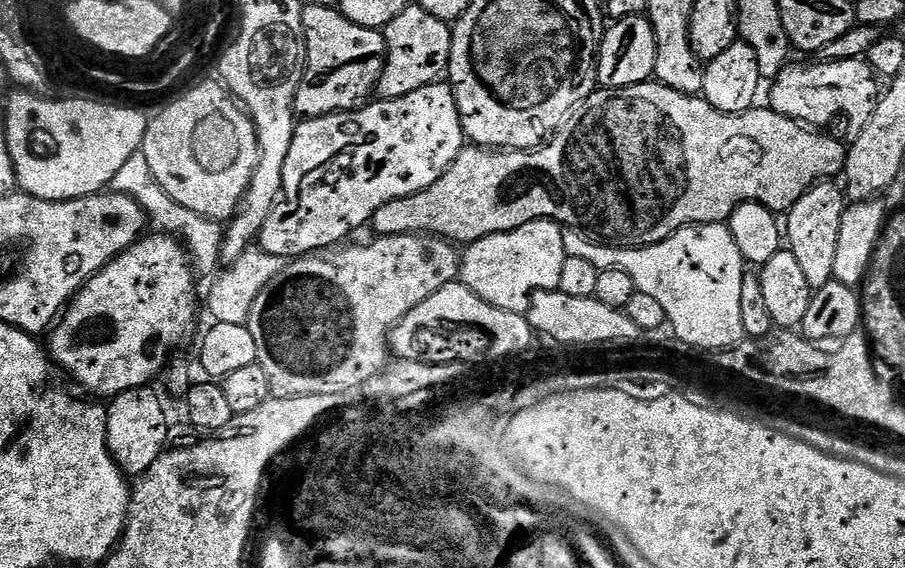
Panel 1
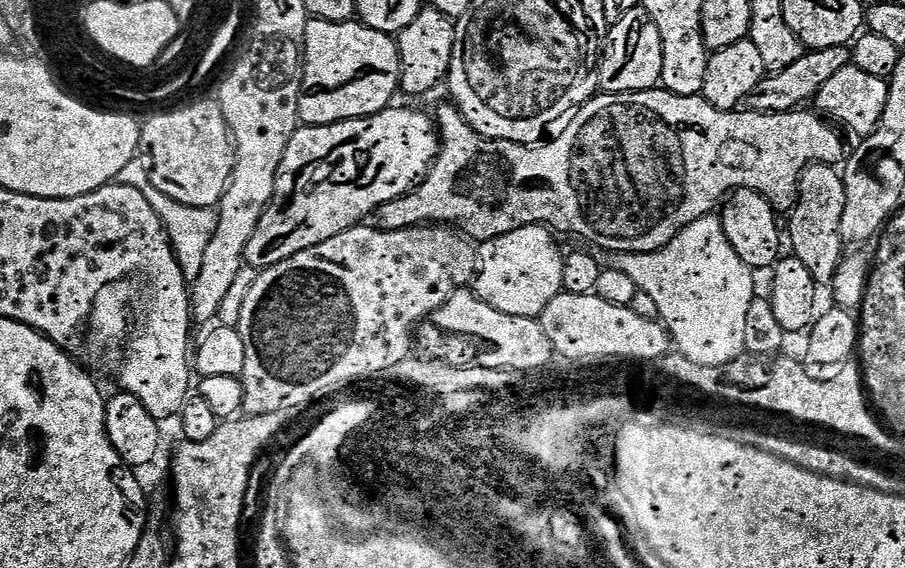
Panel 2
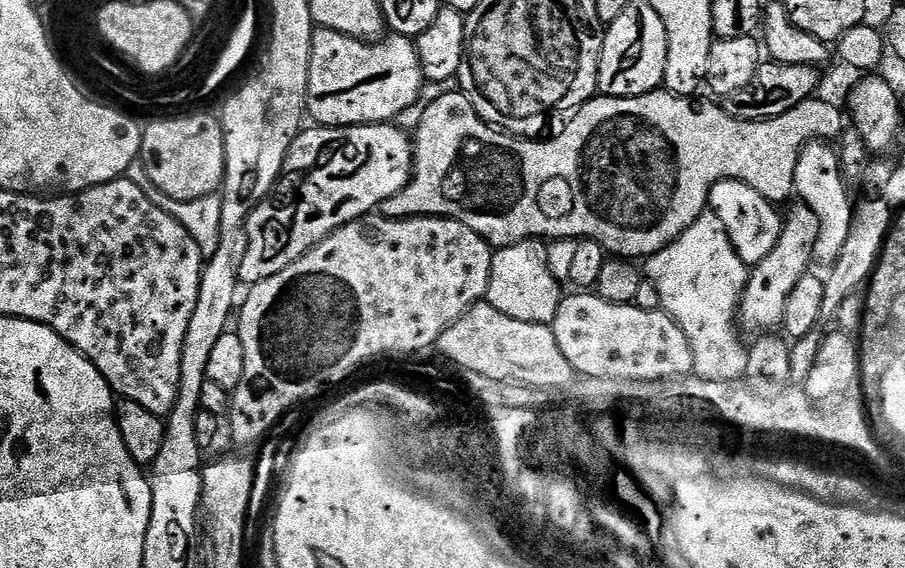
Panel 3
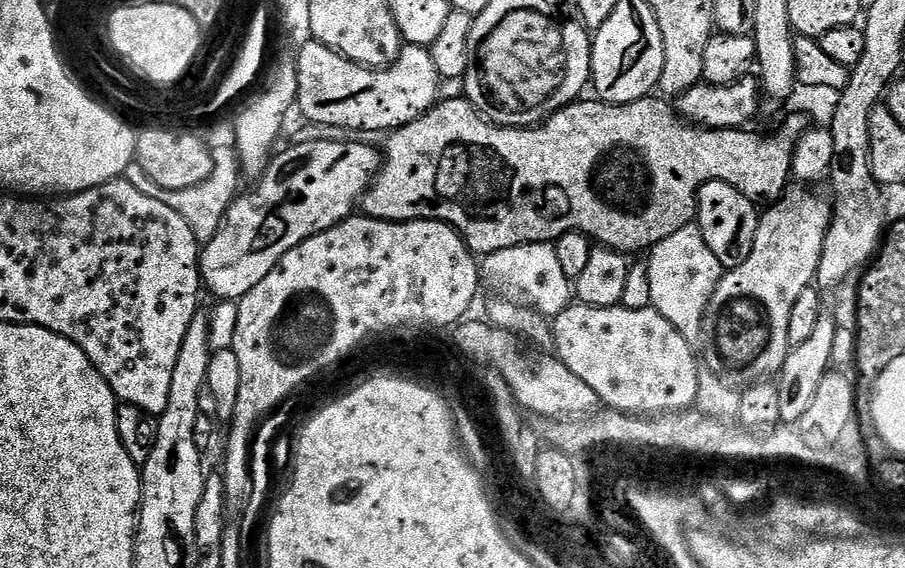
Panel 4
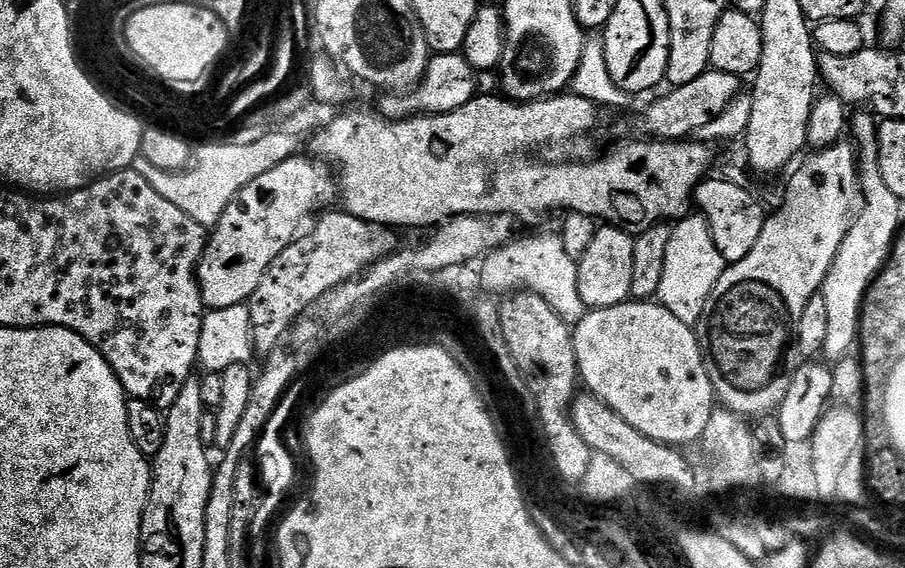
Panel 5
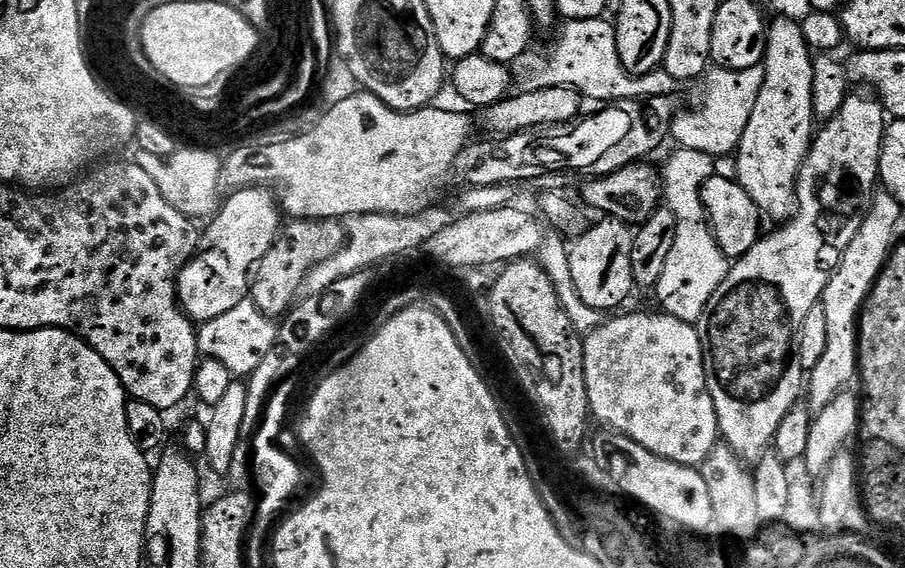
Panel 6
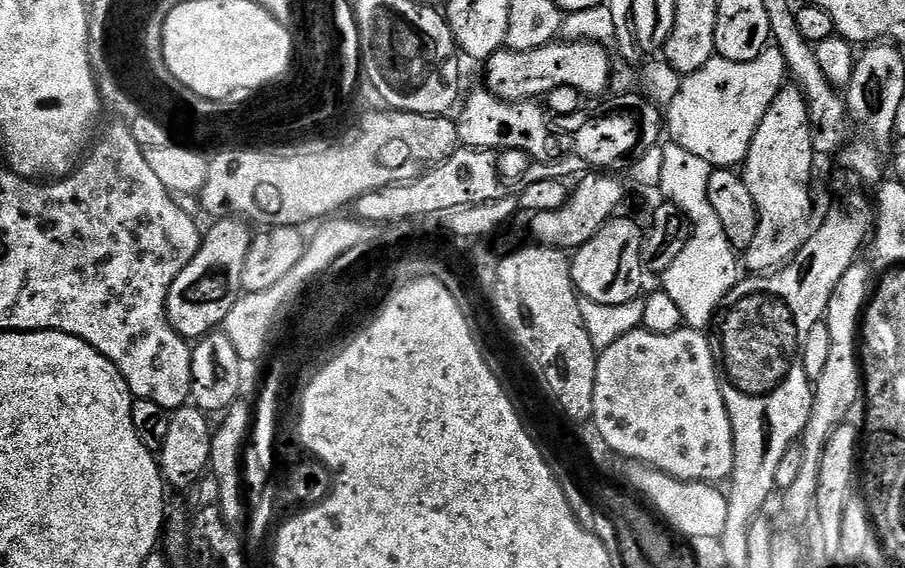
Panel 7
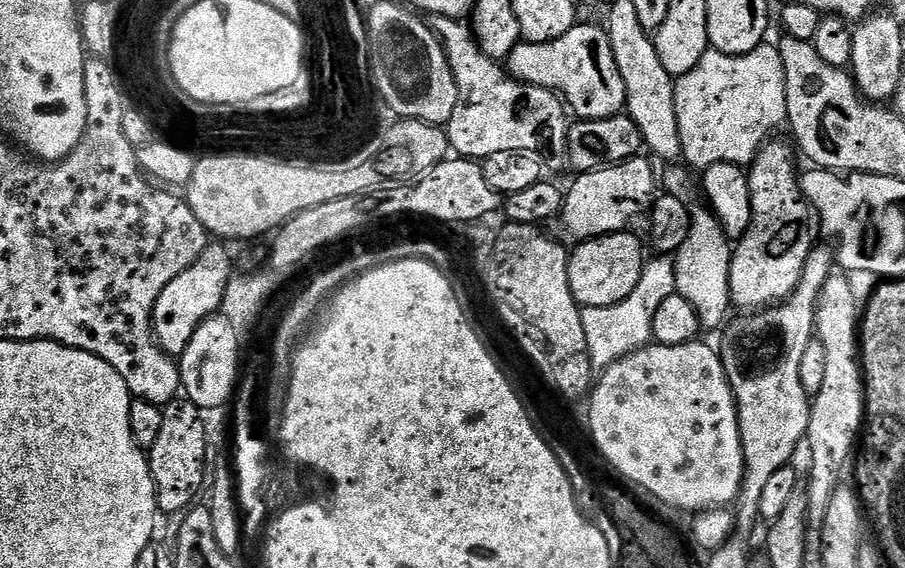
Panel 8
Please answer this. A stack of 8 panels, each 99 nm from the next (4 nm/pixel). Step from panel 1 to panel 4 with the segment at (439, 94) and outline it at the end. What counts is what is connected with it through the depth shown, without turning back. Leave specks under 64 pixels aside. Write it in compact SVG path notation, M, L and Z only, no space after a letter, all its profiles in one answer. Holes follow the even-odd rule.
M305 140L293 148L277 151L271 157L267 170L255 181L248 193L237 195L228 212L224 225L212 240L203 245L200 254L200 275L203 283L221 301L237 301L245 296L294 246L306 242L319 232L330 230L335 224L353 215L352 203L359 201L368 191L382 167L382 152L368 144L356 144L346 140Z

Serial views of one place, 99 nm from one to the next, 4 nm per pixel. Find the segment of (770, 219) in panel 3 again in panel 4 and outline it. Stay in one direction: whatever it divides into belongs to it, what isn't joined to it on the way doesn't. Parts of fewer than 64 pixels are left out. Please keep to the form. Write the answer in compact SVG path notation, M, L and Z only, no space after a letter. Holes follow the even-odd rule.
M711 180L700 187L698 227L706 238L706 244L714 250L721 269L737 268L746 262L746 258L750 258L761 218L761 213L756 212L756 208L757 201L746 198L746 194L721 180Z

